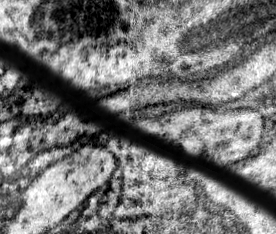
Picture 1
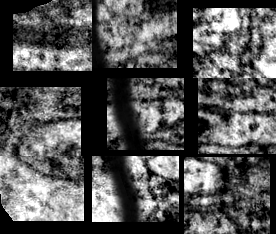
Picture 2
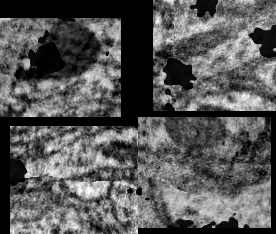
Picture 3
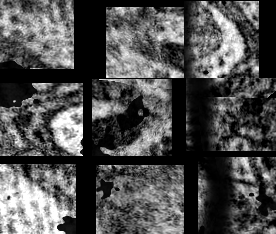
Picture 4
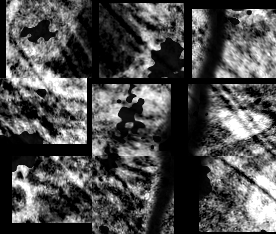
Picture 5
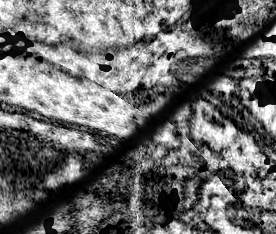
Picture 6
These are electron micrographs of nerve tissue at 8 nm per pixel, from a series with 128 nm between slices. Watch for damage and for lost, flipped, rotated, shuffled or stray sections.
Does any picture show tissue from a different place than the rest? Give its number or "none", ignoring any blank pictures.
none

